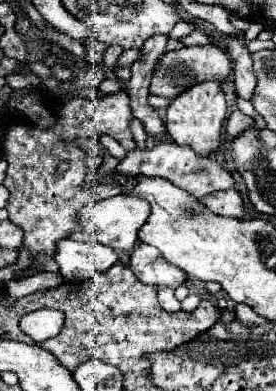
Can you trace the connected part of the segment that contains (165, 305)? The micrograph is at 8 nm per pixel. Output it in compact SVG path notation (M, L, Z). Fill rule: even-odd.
M159 289L159 305L167 313L177 313L181 309L181 303L175 299L173 289Z

